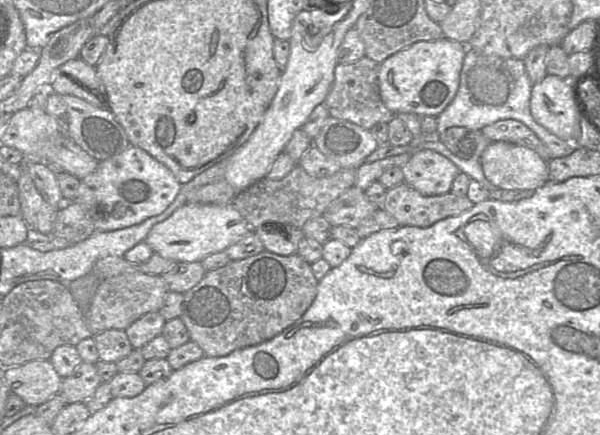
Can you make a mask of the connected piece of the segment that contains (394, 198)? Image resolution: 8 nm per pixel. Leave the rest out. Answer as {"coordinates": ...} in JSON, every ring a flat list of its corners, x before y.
{"coordinates":[[403,181,387,190,383,209,397,219,399,226,424,228,441,219,459,215,473,205,466,195,448,192,425,196]]}

